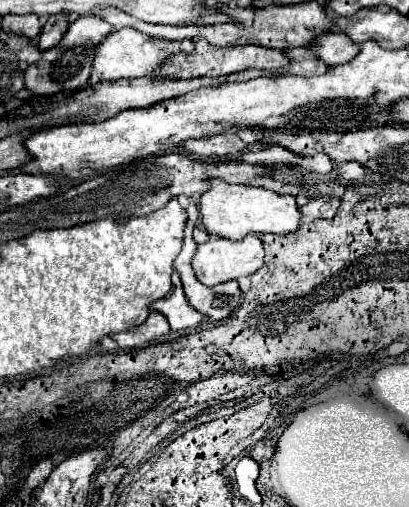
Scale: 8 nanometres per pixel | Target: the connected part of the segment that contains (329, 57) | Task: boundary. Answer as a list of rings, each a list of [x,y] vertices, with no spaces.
[[[332,31],[322,33],[316,39],[312,39],[308,49],[312,49],[316,53],[316,57],[330,67],[338,65],[338,63],[348,63],[358,53],[356,43],[350,43],[350,39],[346,39],[346,35],[332,33]]]

